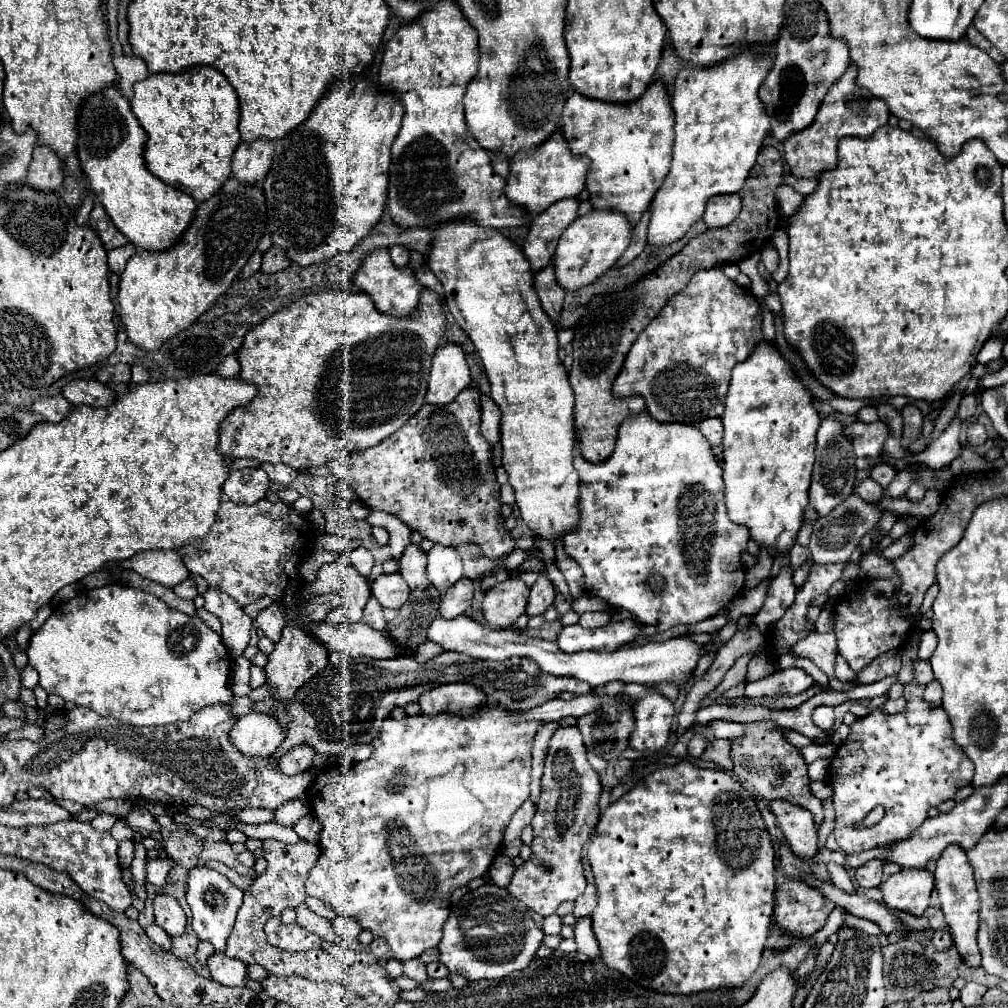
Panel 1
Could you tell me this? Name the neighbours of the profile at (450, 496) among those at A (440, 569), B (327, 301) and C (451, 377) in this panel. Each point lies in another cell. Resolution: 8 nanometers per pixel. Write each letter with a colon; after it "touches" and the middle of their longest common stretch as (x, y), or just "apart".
A: touches (445, 545)
B: touches (398, 428)
C: touches (452, 400)

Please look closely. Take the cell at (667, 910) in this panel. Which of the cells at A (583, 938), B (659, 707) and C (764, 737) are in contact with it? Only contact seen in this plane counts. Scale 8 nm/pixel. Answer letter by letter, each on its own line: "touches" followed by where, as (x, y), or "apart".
A: touches (594, 935)
B: apart
C: touches (747, 787)

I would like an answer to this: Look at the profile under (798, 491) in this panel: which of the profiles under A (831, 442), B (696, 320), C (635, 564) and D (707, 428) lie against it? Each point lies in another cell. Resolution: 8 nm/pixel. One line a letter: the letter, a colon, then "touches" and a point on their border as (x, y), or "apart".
A: touches (813, 464)
B: touches (731, 375)
C: touches (725, 505)
D: touches (723, 430)

